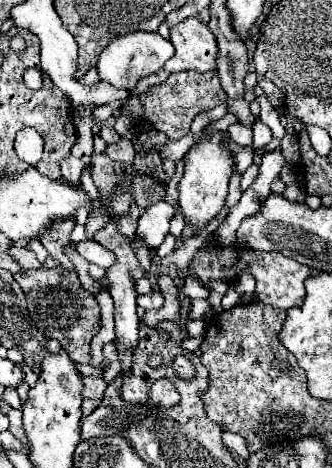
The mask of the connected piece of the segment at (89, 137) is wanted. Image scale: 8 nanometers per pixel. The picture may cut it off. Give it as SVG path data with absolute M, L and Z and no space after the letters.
M75 105L75 111L81 115L81 121L76 126L77 130L77 143L71 150L71 155L79 157L84 160L85 163L90 163L91 154L93 152L93 135L91 113L89 113L89 105Z

